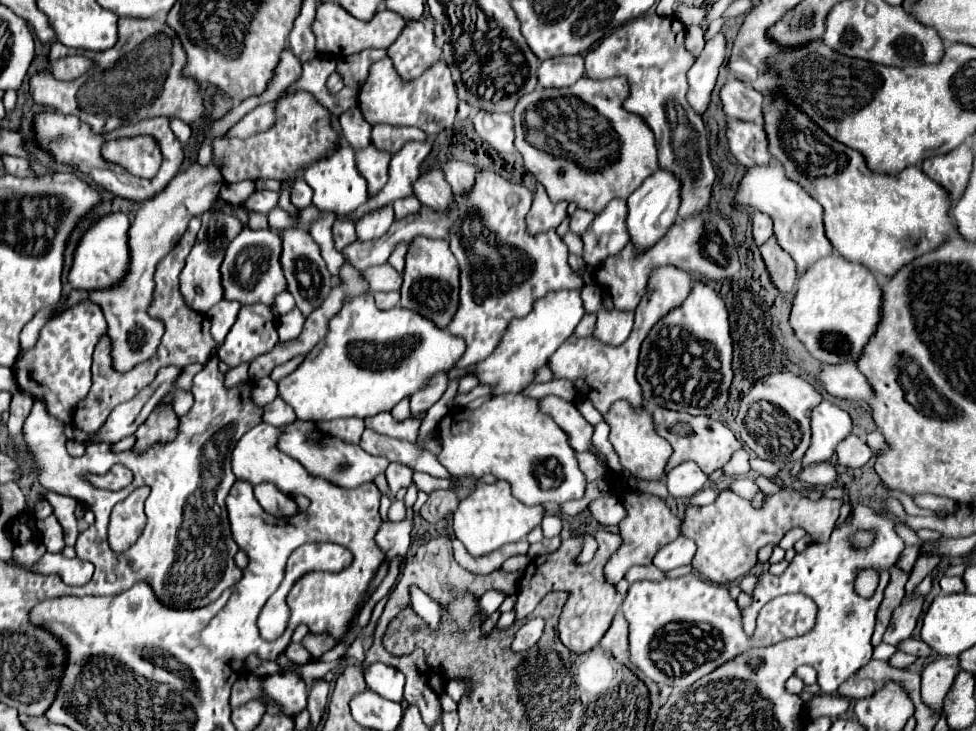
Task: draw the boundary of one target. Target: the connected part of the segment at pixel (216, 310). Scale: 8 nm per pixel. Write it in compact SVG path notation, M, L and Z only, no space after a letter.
M221 300L217 306L213 306L213 308L207 312L207 316L209 316L211 324L213 324L213 326L211 326L211 334L213 334L213 338L215 338L219 344L223 344L227 332L231 330L233 322L237 320L239 308L241 308L239 302Z

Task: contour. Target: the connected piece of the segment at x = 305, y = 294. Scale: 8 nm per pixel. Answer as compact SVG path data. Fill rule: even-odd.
M287 228L287 230L281 230L281 238L283 238L281 264L285 270L285 278L289 282L289 292L293 294L297 308L303 312L303 316L309 316L329 296L329 292L333 288L333 276L329 274L329 270L325 266L325 260L319 252L319 246L313 242L313 238L309 236L307 230Z

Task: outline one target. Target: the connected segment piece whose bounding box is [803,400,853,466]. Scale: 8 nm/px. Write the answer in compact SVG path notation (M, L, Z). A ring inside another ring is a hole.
M823 400L811 414L811 446L805 452L803 466L825 462L833 456L837 444L851 434L851 416L839 406Z

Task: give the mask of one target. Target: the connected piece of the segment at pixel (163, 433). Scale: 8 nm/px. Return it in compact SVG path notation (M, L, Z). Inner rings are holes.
M161 402L149 414L145 424L141 424L139 430L135 432L137 442L135 442L133 450L145 450L145 446L159 442L159 440L165 442L165 440L173 438L173 434L177 434L177 416L169 404Z

